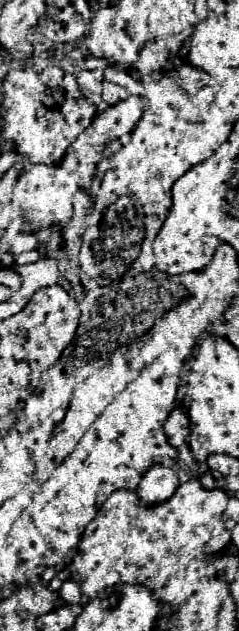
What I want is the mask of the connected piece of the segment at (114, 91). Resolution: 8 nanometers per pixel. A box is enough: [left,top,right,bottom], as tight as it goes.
[103,81,131,105]

